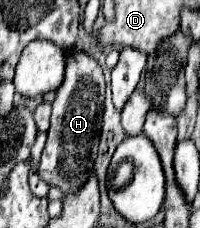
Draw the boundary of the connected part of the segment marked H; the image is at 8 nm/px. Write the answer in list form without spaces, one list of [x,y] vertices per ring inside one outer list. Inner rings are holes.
[[[73,49],[65,67],[65,81],[57,89],[57,97],[53,101],[51,127],[47,131],[47,145],[39,163],[39,177],[49,187],[59,187],[63,197],[79,191],[83,183],[89,179],[101,139],[103,125],[103,101],[105,101],[105,79],[99,63]]]

